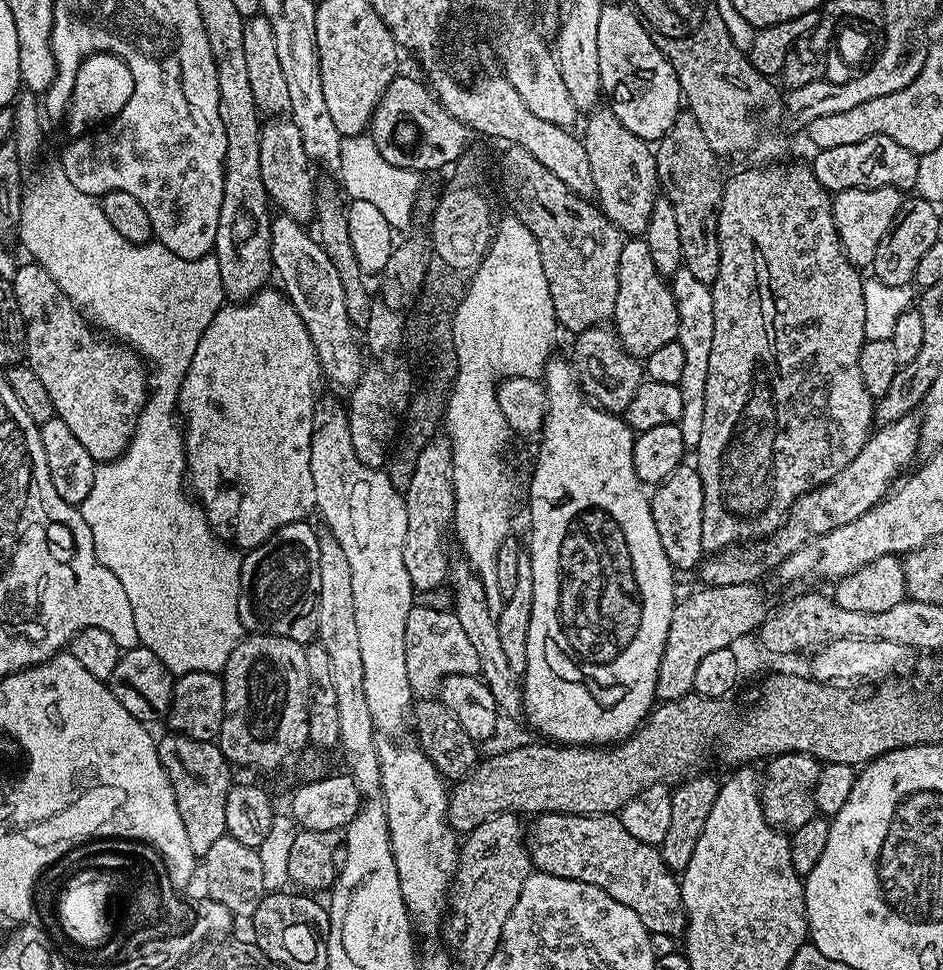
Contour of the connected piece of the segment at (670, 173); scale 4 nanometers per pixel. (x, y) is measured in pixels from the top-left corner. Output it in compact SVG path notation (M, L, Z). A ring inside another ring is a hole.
M687 110L663 133L660 145L655 145L656 176L660 179L663 195L674 206L678 231L682 238L683 267L698 278L698 282L712 285L720 273L720 243L718 242L718 216L720 214L720 194L722 175L716 169L718 157L710 150L710 142L702 135L698 118Z

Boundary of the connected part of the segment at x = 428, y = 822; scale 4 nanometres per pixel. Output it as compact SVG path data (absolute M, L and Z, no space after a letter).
M342 411L336 412L333 416L328 416L319 421L318 427L312 436L312 445L310 446L310 474L314 478L314 508L324 519L327 531L342 546L342 554L346 554L346 562L350 564L350 587L354 592L354 622L358 622L358 643L362 649L362 682L366 686L366 706L370 706L370 718L374 722L376 731L376 749L378 750L378 762L380 763L380 790L384 802L384 813L388 819L388 829L390 830L390 842L392 843L392 853L394 862L398 866L398 882L402 886L402 898L408 907L408 914L413 921L424 932L441 931L442 919L446 914L446 905L448 894L452 887L452 880L456 877L456 867L460 861L461 845L458 843L457 833L453 832L448 826L448 794L449 789L446 787L446 781L440 775L439 770L426 758L426 754L416 743L413 733L410 731L410 717L414 712L414 697L412 687L408 681L408 671L406 670L406 618L410 610L414 607L414 589L410 582L410 574L406 574L406 562L402 562L402 550L406 542L406 502L402 493L390 482L387 471L379 468L371 468L363 465L358 460L354 452L354 446L351 445L351 426L348 424L349 417Z

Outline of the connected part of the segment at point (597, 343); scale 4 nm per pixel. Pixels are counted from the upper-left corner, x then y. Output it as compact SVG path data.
M601 326L575 333L570 363L576 371L580 389L592 403L607 412L622 414L634 398L638 386L646 379L646 368L622 346L611 327Z

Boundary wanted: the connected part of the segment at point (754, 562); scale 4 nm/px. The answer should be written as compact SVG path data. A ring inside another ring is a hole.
M913 414L873 431L854 462L847 464L831 482L797 496L795 504L788 511L788 519L767 541L768 556L764 552L743 552L740 546L723 554L709 555L698 568L703 583L717 588L759 581L759 576L767 570L768 564L772 570L779 569L786 557L816 536L826 534L838 526L846 526L846 522L854 522L854 518L862 518L862 514L866 514L888 495L893 485L901 479L900 472L909 471L908 463L920 452L920 422L921 417Z

